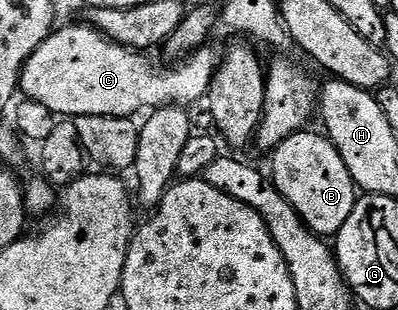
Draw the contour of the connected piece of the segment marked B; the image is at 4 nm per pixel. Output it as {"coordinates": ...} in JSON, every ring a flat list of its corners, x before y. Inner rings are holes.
{"coordinates":[[308,128,299,130,282,140,282,144,278,144,276,149,271,151,270,177,278,192,282,192,286,200,290,200,290,204,308,229,328,240,335,236,350,218,358,199,358,187,336,145,323,133,311,134,310,131]]}

